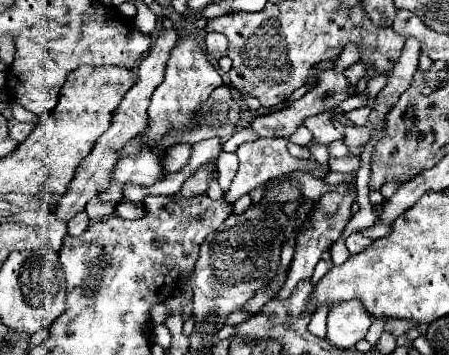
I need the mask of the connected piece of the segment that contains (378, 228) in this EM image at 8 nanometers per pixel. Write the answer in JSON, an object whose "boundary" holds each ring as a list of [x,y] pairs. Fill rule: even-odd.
{"boundary":[[[375,222],[371,228],[363,228],[363,230],[359,230],[363,236],[371,236],[371,238],[383,238],[383,236],[387,236],[387,234],[391,234],[393,232],[393,228],[389,226],[389,224],[383,224],[383,222]]]}

